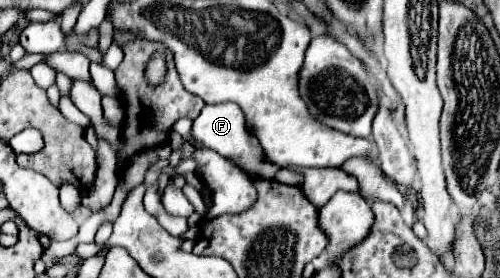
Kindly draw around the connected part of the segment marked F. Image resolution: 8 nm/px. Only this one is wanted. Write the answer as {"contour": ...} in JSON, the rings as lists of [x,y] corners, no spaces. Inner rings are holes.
{"contour":[[[223,102],[223,104],[213,104],[213,106],[207,104],[201,110],[201,114],[197,116],[197,120],[193,122],[193,138],[197,142],[205,144],[207,148],[213,148],[223,158],[229,158],[239,168],[245,168],[247,174],[253,174],[257,178],[273,178],[279,172],[279,166],[265,160],[265,154],[263,154],[259,140],[253,138],[253,134],[247,130],[245,120],[243,120],[243,112],[233,102]]]}

